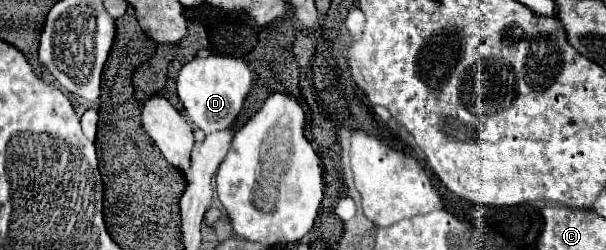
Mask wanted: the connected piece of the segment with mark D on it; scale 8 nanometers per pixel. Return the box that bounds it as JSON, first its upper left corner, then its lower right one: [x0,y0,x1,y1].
[177,56,251,132]

